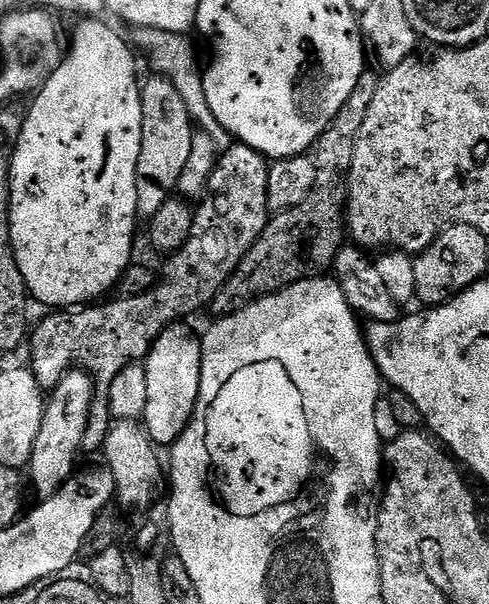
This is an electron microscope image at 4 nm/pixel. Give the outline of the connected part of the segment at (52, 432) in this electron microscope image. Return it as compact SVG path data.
M82 370L66 372L61 378L59 385L57 385L56 388L50 389L49 395L45 400L41 430L37 434L37 442L33 442L33 454L31 455L31 463L29 465L29 473L31 472L29 484L30 487L31 484L35 487L35 492L39 495L38 499L40 501L47 500L53 494L57 494L59 487L66 482L69 477L75 475L77 471L75 459L81 456L85 430L91 421L91 404L96 398L97 389L95 381L91 379L91 376L87 372Z

